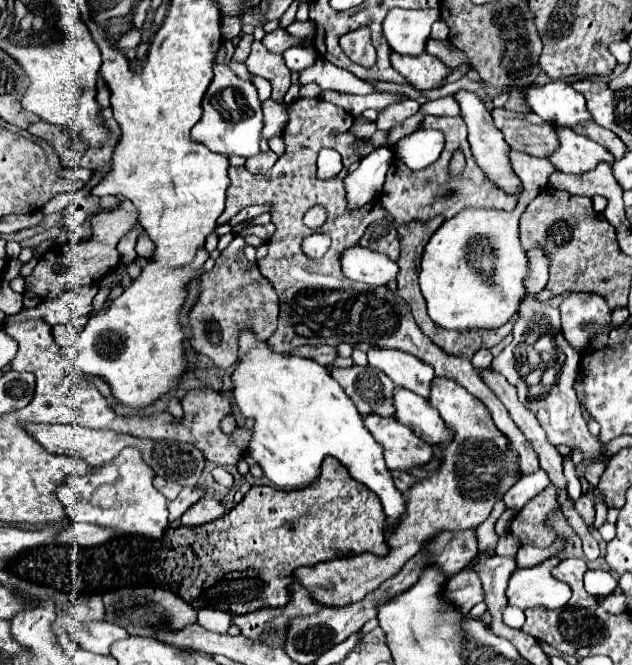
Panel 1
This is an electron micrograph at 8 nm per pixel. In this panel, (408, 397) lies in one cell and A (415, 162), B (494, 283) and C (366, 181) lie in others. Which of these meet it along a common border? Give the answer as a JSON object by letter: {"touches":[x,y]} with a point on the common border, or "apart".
{"A":"apart","B":"apart","C":"apart"}

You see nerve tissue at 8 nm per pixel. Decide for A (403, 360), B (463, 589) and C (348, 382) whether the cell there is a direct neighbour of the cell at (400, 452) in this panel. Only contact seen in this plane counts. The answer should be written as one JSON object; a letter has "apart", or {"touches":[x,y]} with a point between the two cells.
{"A":"apart","B":"apart","C":{"touches":[379,415]}}

